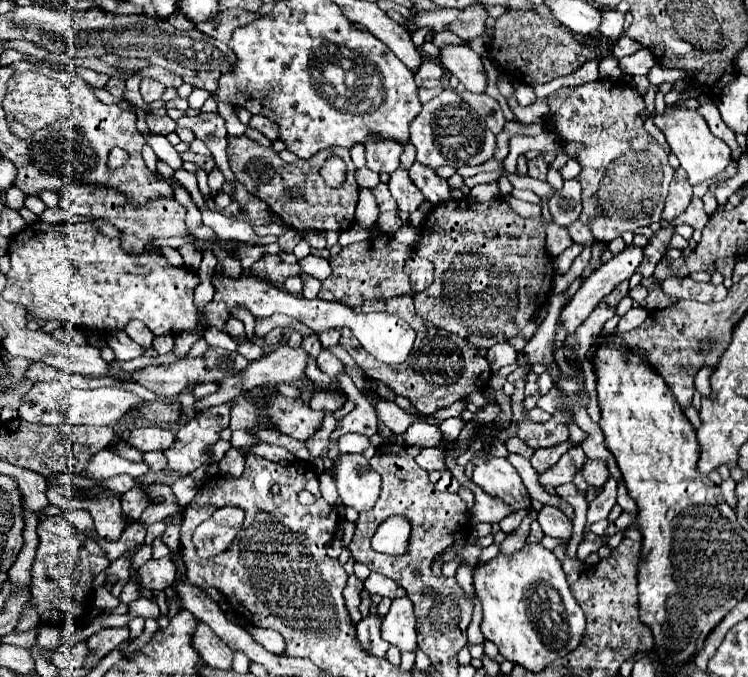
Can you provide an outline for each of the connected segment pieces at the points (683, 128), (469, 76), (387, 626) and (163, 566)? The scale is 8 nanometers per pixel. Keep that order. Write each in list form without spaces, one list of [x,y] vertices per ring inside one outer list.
[[[667,104],[665,106],[665,112],[663,114],[657,114],[655,112],[655,118],[653,118],[655,126],[665,134],[667,138],[667,144],[669,148],[673,150],[673,154],[679,158],[681,162],[681,168],[687,172],[689,176],[689,182],[695,186],[697,182],[701,180],[707,180],[707,178],[713,178],[717,176],[719,172],[723,172],[731,160],[731,150],[729,146],[711,134],[707,122],[703,120],[703,116],[697,112],[697,110],[691,110],[691,108],[681,108],[677,104]]]
[[[445,46],[441,48],[439,64],[457,76],[465,90],[483,94],[487,86],[487,74],[481,62],[481,56],[475,54],[469,46]]]
[[[395,598],[387,616],[383,618],[381,634],[383,640],[391,646],[397,646],[403,650],[415,650],[417,648],[417,634],[415,634],[415,614],[413,614],[413,602],[409,598]]]
[[[165,556],[165,558],[159,558],[159,560],[151,558],[139,570],[139,586],[145,588],[145,590],[163,592],[173,582],[175,582],[175,564],[173,564],[171,556]]]

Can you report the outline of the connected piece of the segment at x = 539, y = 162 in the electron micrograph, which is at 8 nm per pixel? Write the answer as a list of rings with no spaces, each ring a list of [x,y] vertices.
[[[535,158],[535,160],[529,160],[529,176],[531,178],[537,178],[537,180],[547,180],[547,164],[543,162],[543,158]]]

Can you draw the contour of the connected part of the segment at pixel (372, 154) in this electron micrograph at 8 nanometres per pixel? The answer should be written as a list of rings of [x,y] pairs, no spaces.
[[[379,140],[369,146],[365,146],[365,158],[367,168],[377,174],[393,174],[399,166],[399,156],[403,148],[399,144],[393,144],[393,140]]]

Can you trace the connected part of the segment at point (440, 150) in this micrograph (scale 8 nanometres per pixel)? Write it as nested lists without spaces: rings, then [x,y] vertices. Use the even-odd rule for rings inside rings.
[[[449,88],[423,104],[421,114],[411,126],[411,142],[417,148],[417,162],[429,168],[479,166],[495,152],[495,134],[487,128],[485,120]]]

